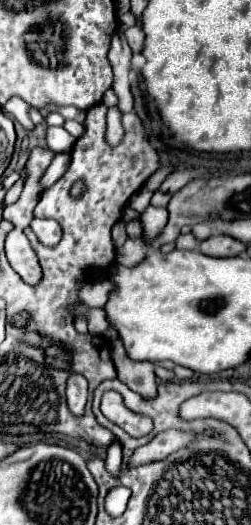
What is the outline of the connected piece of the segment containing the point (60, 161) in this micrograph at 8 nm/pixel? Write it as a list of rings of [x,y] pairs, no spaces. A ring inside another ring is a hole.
[[[57,154],[57,156],[53,158],[53,162],[49,164],[49,168],[45,170],[45,174],[41,176],[39,184],[41,184],[43,188],[53,186],[53,184],[65,174],[67,166],[69,166],[69,154]]]

